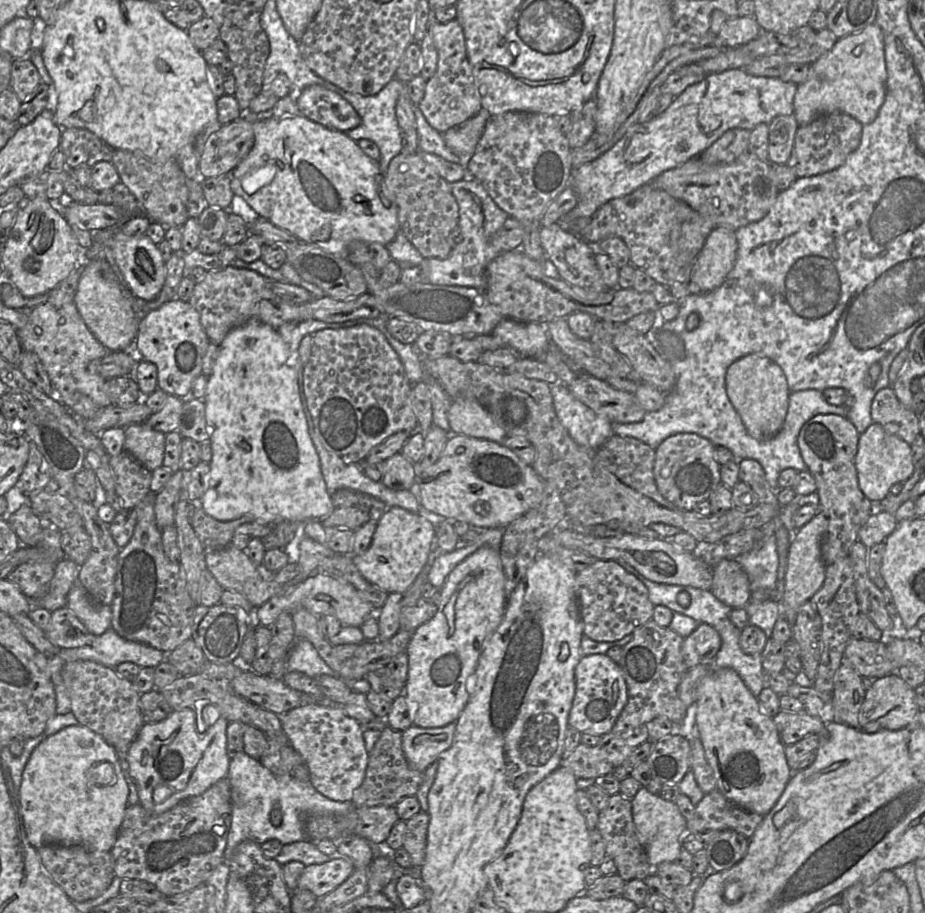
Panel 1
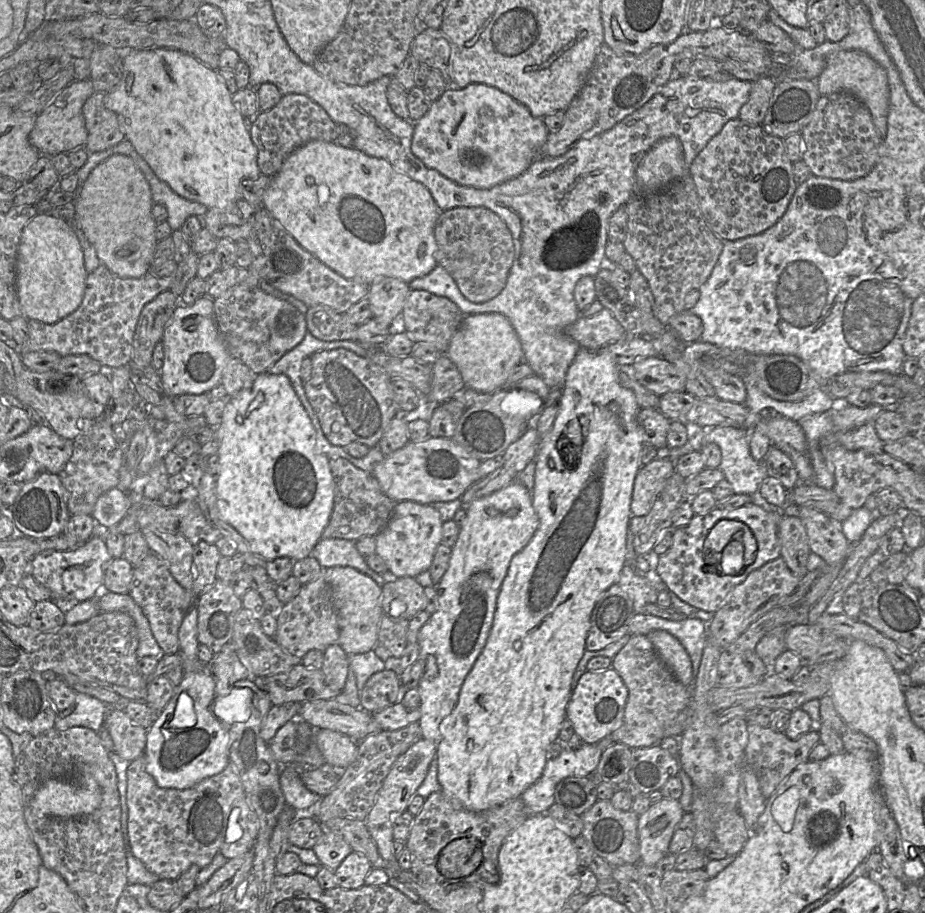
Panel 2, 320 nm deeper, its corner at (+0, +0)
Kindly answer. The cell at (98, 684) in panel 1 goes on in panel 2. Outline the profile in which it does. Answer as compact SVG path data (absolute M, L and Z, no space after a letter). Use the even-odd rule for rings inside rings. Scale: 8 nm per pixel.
M124 704L121 708L109 708L105 717L104 728L108 731L112 739L113 751L118 754L122 759L131 762L144 754L147 740L147 730L132 722L132 720L127 716L124 711Z

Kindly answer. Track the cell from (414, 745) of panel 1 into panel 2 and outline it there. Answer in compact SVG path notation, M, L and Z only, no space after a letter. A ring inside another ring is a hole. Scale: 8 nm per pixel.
M421 738L397 758L384 779L375 803L365 820L365 825L380 856L391 862L393 874L406 871L400 867L398 858L393 852L393 822L397 816L407 810L411 798L425 779L430 763L436 757L436 746L437 743Z

